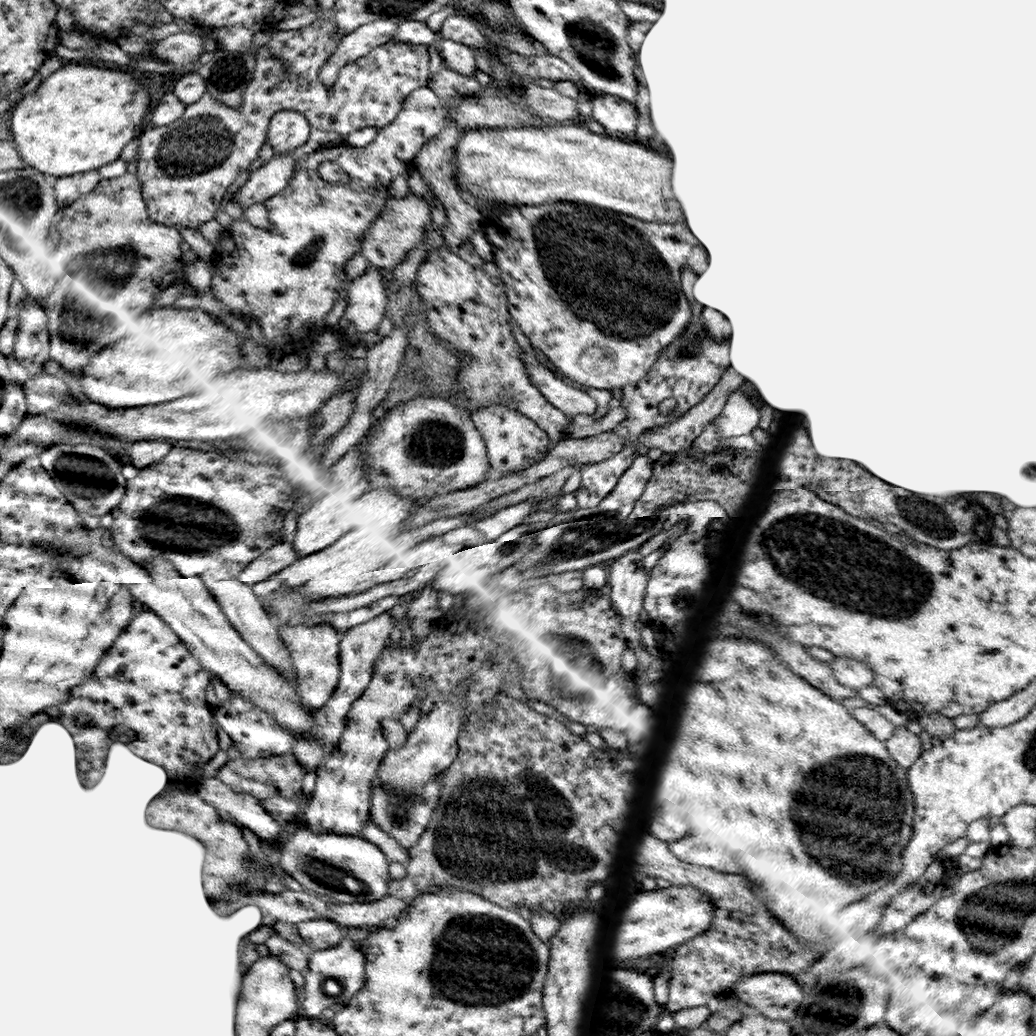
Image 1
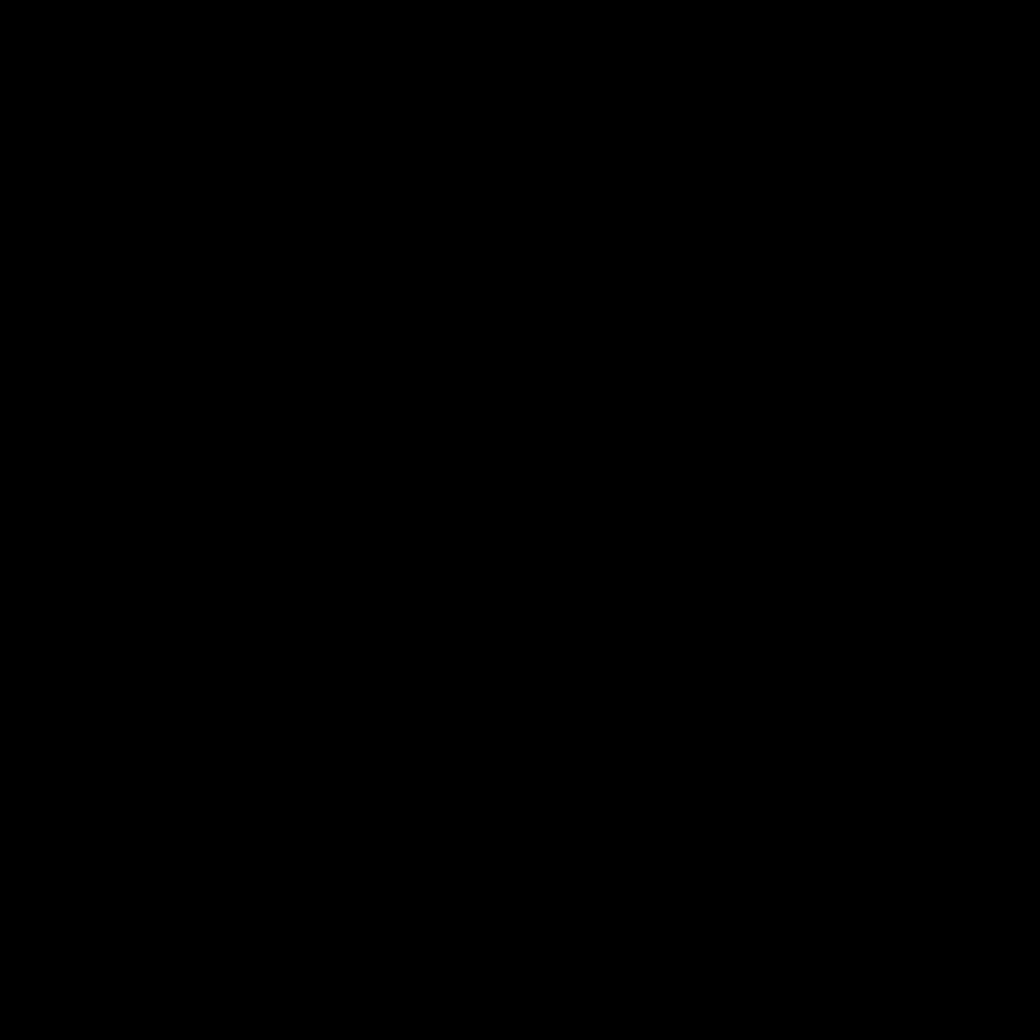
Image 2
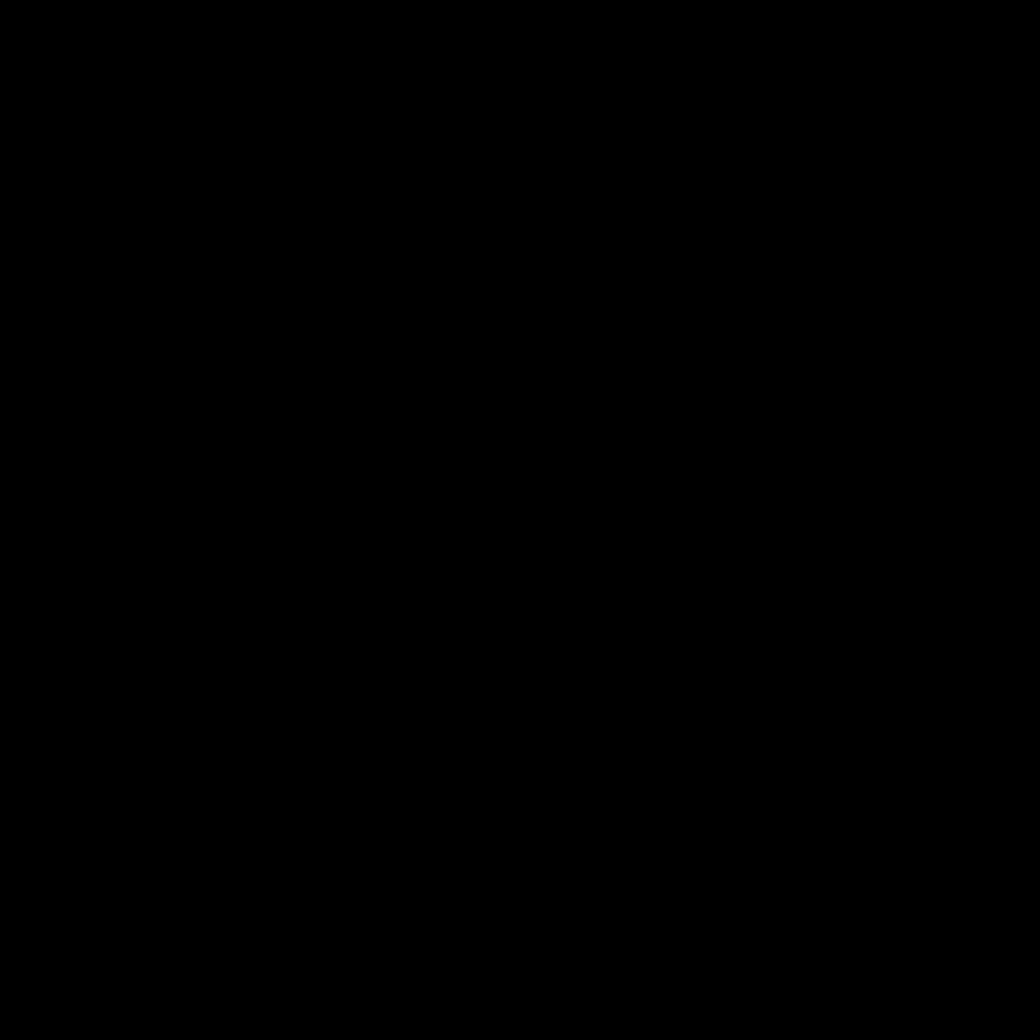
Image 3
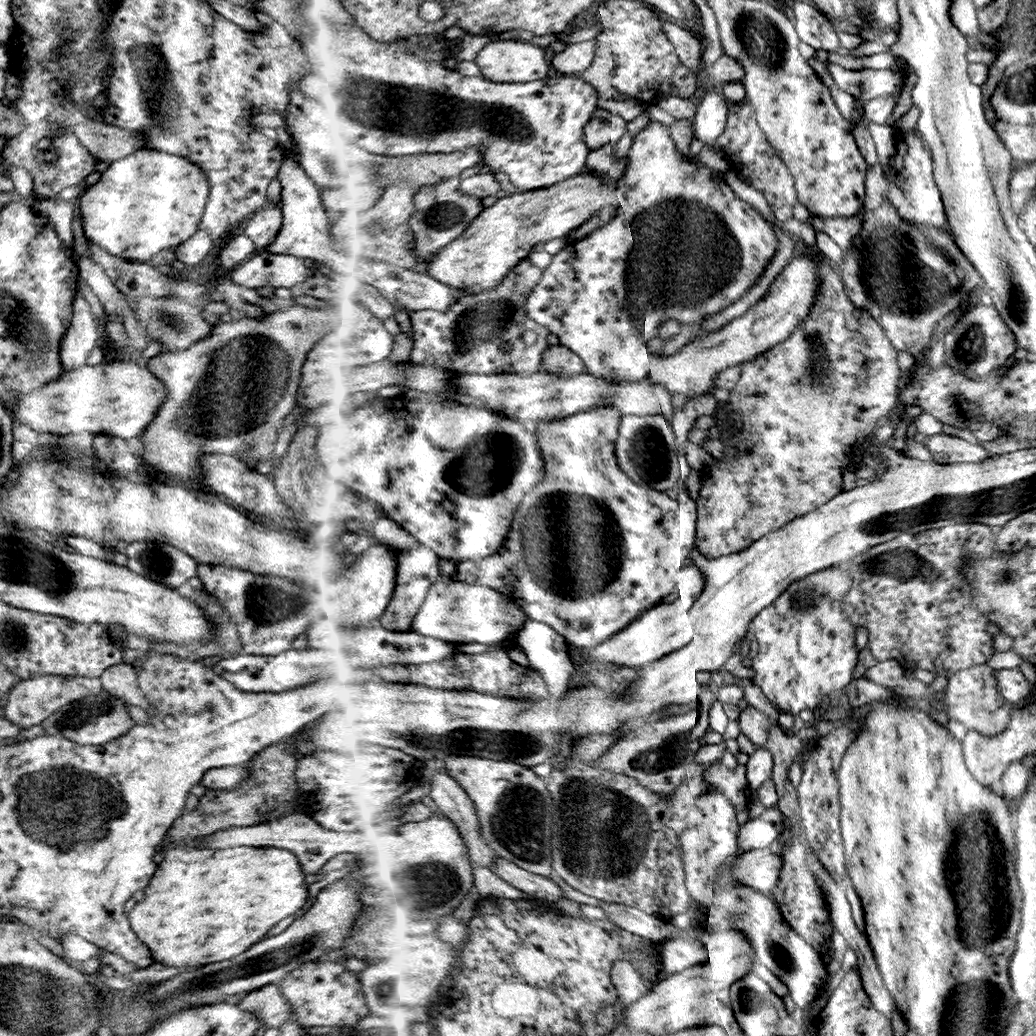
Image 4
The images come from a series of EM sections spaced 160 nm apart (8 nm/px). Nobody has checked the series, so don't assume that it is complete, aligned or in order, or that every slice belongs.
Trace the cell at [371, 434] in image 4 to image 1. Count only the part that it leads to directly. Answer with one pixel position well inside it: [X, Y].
[425, 447]

